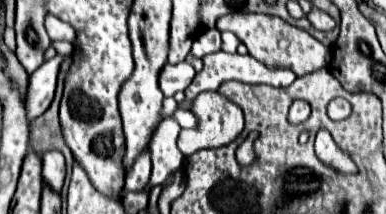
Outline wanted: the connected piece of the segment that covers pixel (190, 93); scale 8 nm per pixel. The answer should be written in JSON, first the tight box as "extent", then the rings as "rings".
{"extent":[177,53,296,111],"rings":[[[213,53],[213,55],[205,55],[205,63],[203,63],[203,71],[195,75],[193,83],[191,83],[191,89],[185,91],[185,99],[177,105],[177,109],[183,109],[183,111],[189,111],[193,107],[193,101],[195,97],[201,93],[201,91],[207,91],[207,89],[217,89],[221,83],[225,81],[231,81],[231,79],[237,79],[237,81],[243,81],[247,84],[267,84],[273,87],[288,87],[295,79],[296,75],[290,69],[273,69],[273,67],[267,67],[265,63],[257,61],[255,57],[249,54],[239,55],[239,53]]]}

